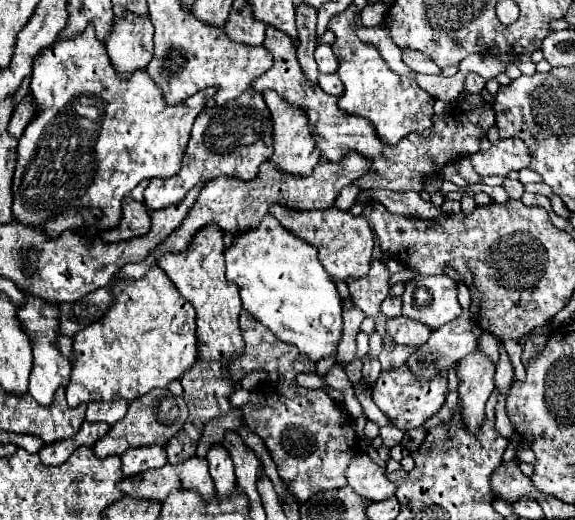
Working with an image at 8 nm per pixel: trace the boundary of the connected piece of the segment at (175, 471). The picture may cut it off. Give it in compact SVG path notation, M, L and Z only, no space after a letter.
M189 458L181 464L165 464L157 470L147 470L135 474L133 478L123 478L119 488L125 496L133 498L157 498L163 502L171 490L185 488L197 490L205 500L213 498L213 480L209 478L209 464L205 458Z

